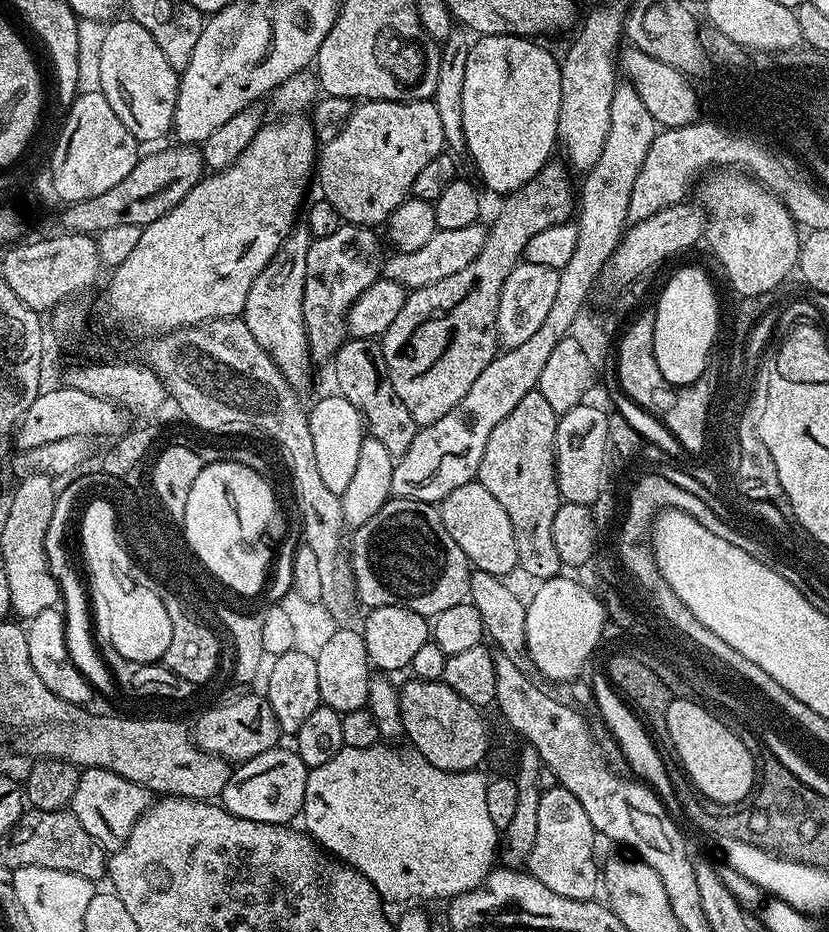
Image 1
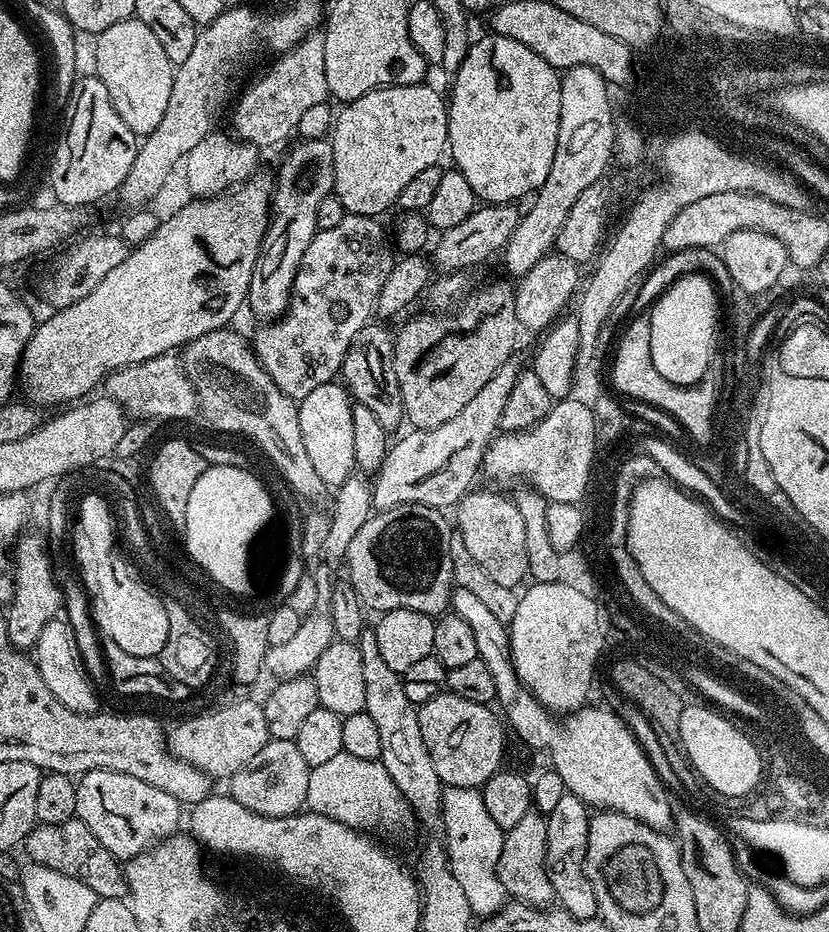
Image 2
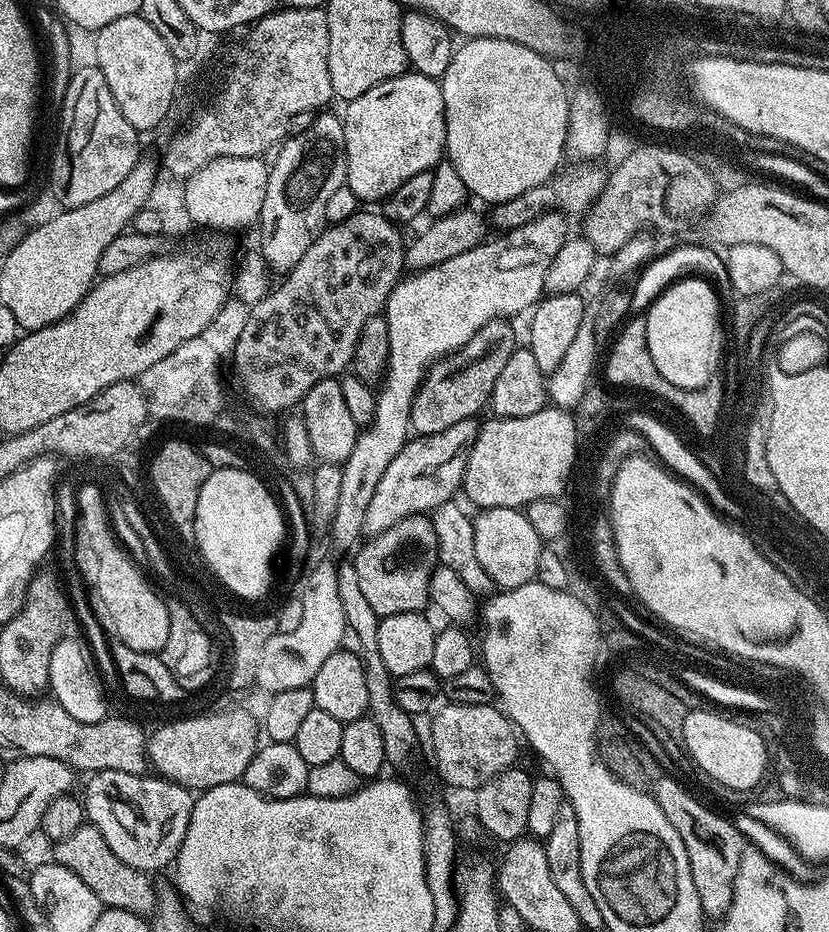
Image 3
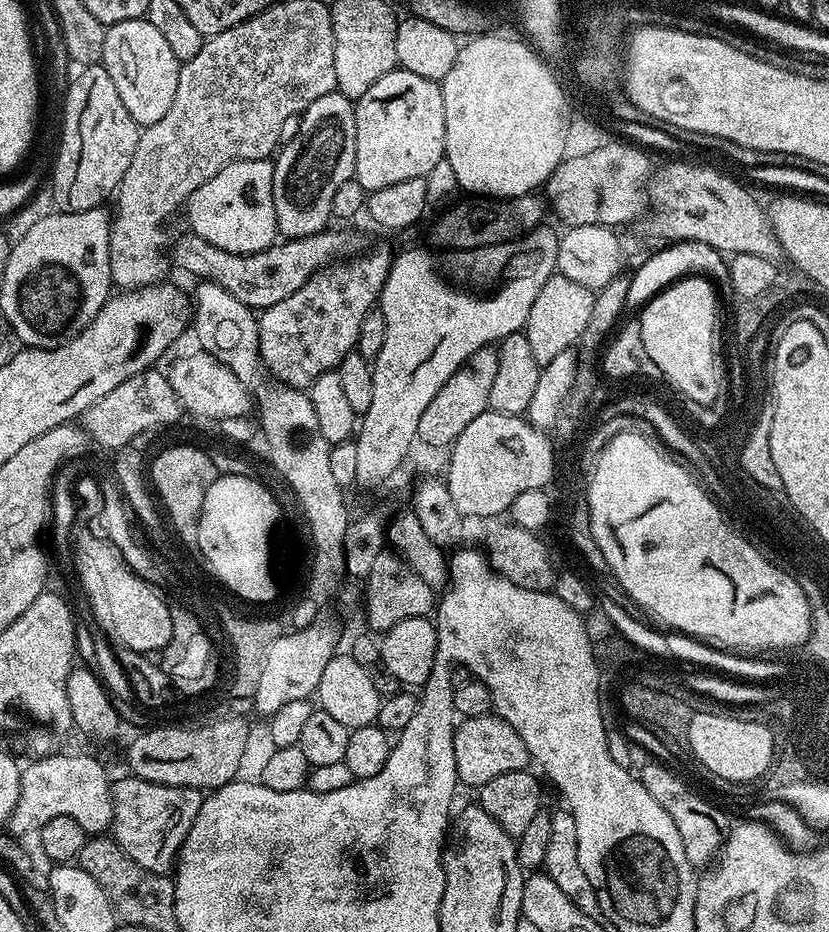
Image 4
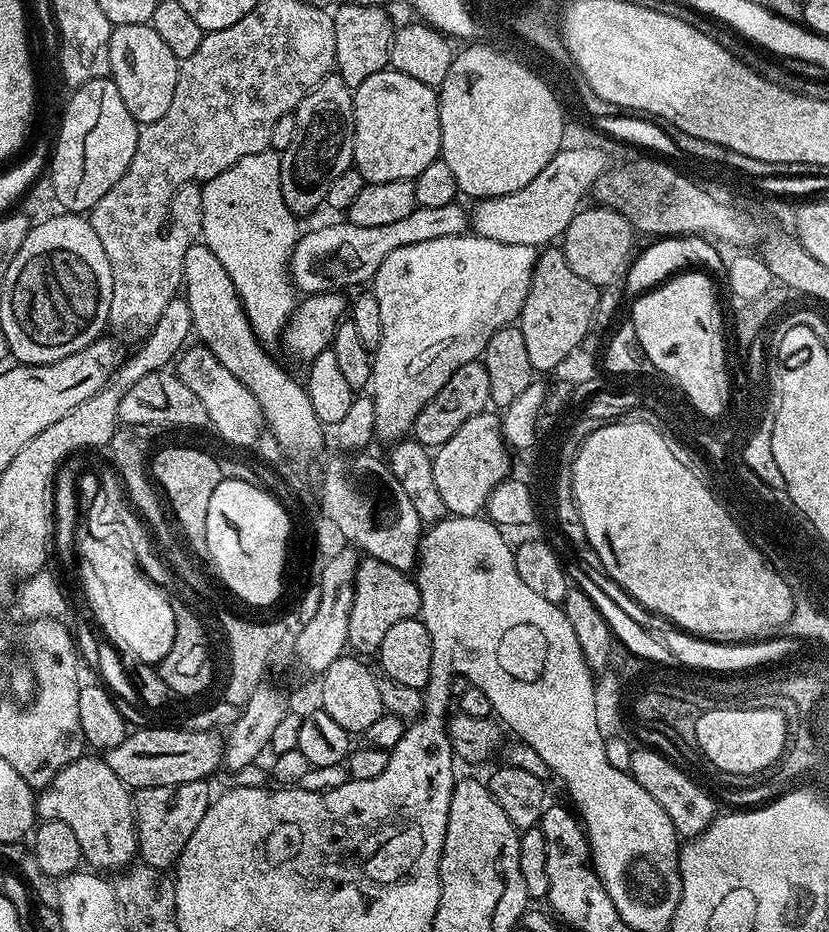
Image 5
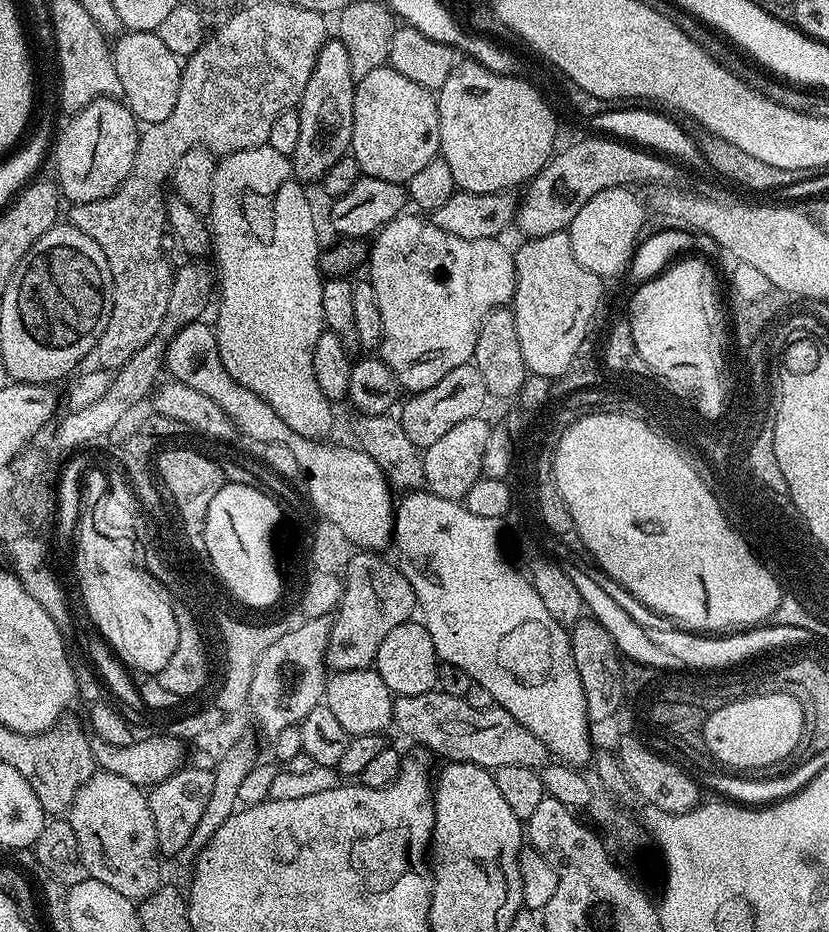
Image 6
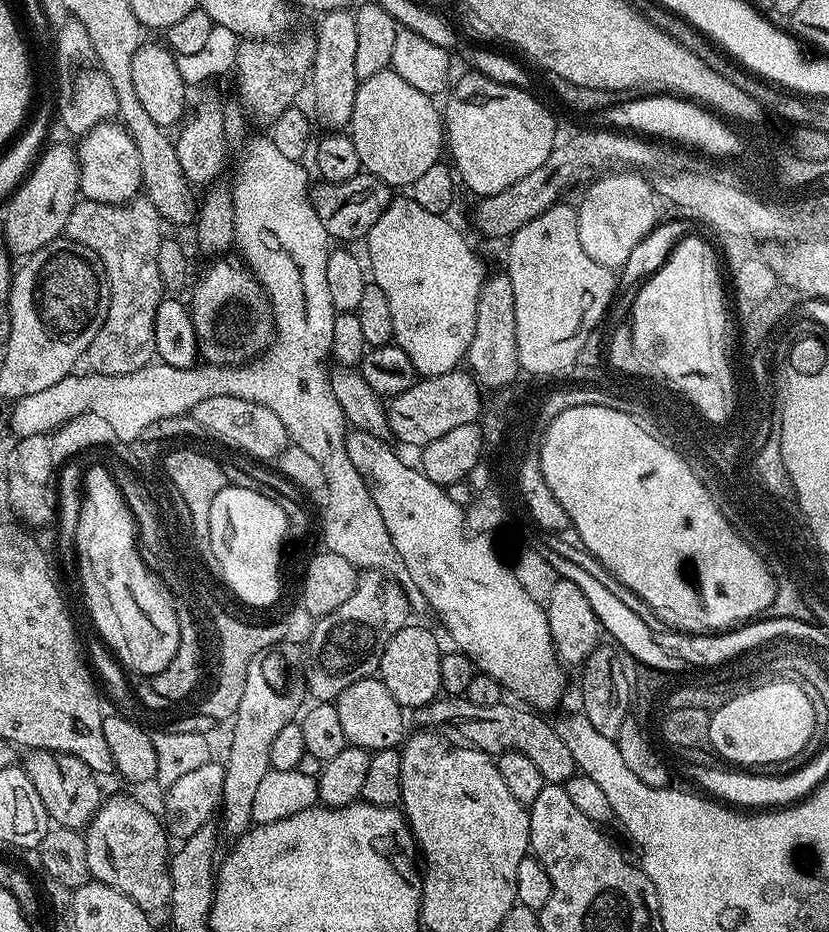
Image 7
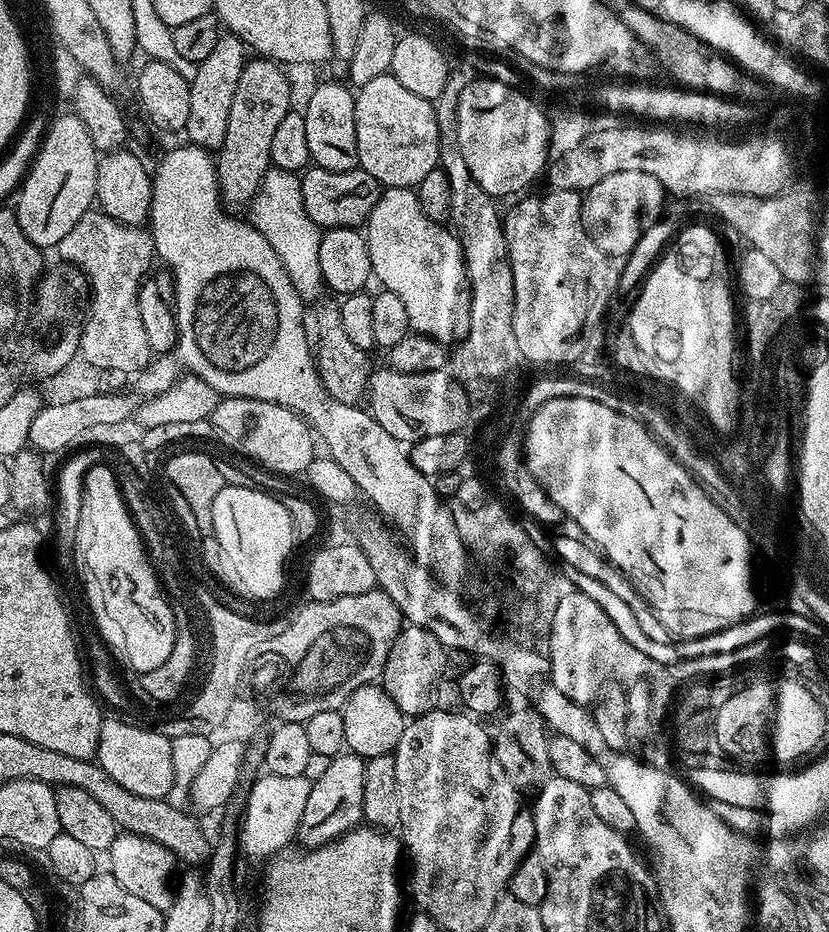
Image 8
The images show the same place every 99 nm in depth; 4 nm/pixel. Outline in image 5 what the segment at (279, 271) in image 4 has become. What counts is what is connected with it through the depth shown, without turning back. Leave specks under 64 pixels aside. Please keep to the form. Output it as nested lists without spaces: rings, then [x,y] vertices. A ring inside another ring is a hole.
[[[460,202],[446,206],[422,206],[410,210],[406,218],[389,222],[386,226],[354,226],[347,222],[328,224],[299,237],[288,263],[293,285],[300,294],[343,293],[355,284],[367,285],[375,276],[378,266],[386,262],[394,250],[414,246],[418,242],[434,242],[434,238],[463,236],[470,228],[470,212]]]

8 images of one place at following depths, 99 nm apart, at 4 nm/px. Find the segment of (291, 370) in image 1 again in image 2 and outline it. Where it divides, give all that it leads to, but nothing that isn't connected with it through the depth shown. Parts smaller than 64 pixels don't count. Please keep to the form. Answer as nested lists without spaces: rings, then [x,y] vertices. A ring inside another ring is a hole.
[[[301,139],[298,144],[285,158],[280,173],[275,173],[268,232],[256,259],[254,274],[250,274],[246,308],[261,316],[260,320],[264,322],[279,317],[287,309],[302,256],[318,231],[318,205],[322,198],[333,195],[334,150],[331,139]]]

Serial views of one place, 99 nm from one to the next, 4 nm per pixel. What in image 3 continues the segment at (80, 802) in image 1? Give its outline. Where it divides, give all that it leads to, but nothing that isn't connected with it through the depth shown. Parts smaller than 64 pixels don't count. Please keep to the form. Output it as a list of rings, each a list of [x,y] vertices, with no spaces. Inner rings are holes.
[[[102,770],[101,772],[93,772],[87,777],[88,785],[84,788],[84,796],[82,795],[82,803],[84,806],[84,814],[87,823],[92,824],[98,834],[102,834],[102,838],[106,838],[106,846],[110,846],[110,850],[114,850],[114,854],[118,854],[118,858],[122,858],[122,862],[126,866],[134,866],[134,870],[156,874],[159,868],[164,868],[175,861],[178,850],[182,846],[182,838],[186,838],[186,826],[190,826],[190,814],[192,813],[192,802],[194,799],[193,793],[182,787],[180,784],[175,784],[173,780],[165,780],[155,774],[122,774],[122,770]]]

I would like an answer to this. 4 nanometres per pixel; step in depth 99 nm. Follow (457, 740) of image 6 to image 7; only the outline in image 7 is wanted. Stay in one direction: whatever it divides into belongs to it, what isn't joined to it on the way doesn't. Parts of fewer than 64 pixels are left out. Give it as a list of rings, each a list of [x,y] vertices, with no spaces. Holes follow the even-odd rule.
[[[437,698],[426,706],[415,709],[414,716],[420,723],[417,725],[428,730],[457,732],[464,739],[461,741],[465,745],[478,748],[493,758],[499,757],[501,752],[525,752],[534,762],[534,766],[538,766],[542,778],[547,783],[564,784],[571,776],[577,775],[576,762],[570,756],[566,742],[562,742],[555,727],[551,723],[547,724],[540,717],[543,715],[539,711],[512,704],[501,702],[494,706],[474,706],[474,702],[463,698]]]

